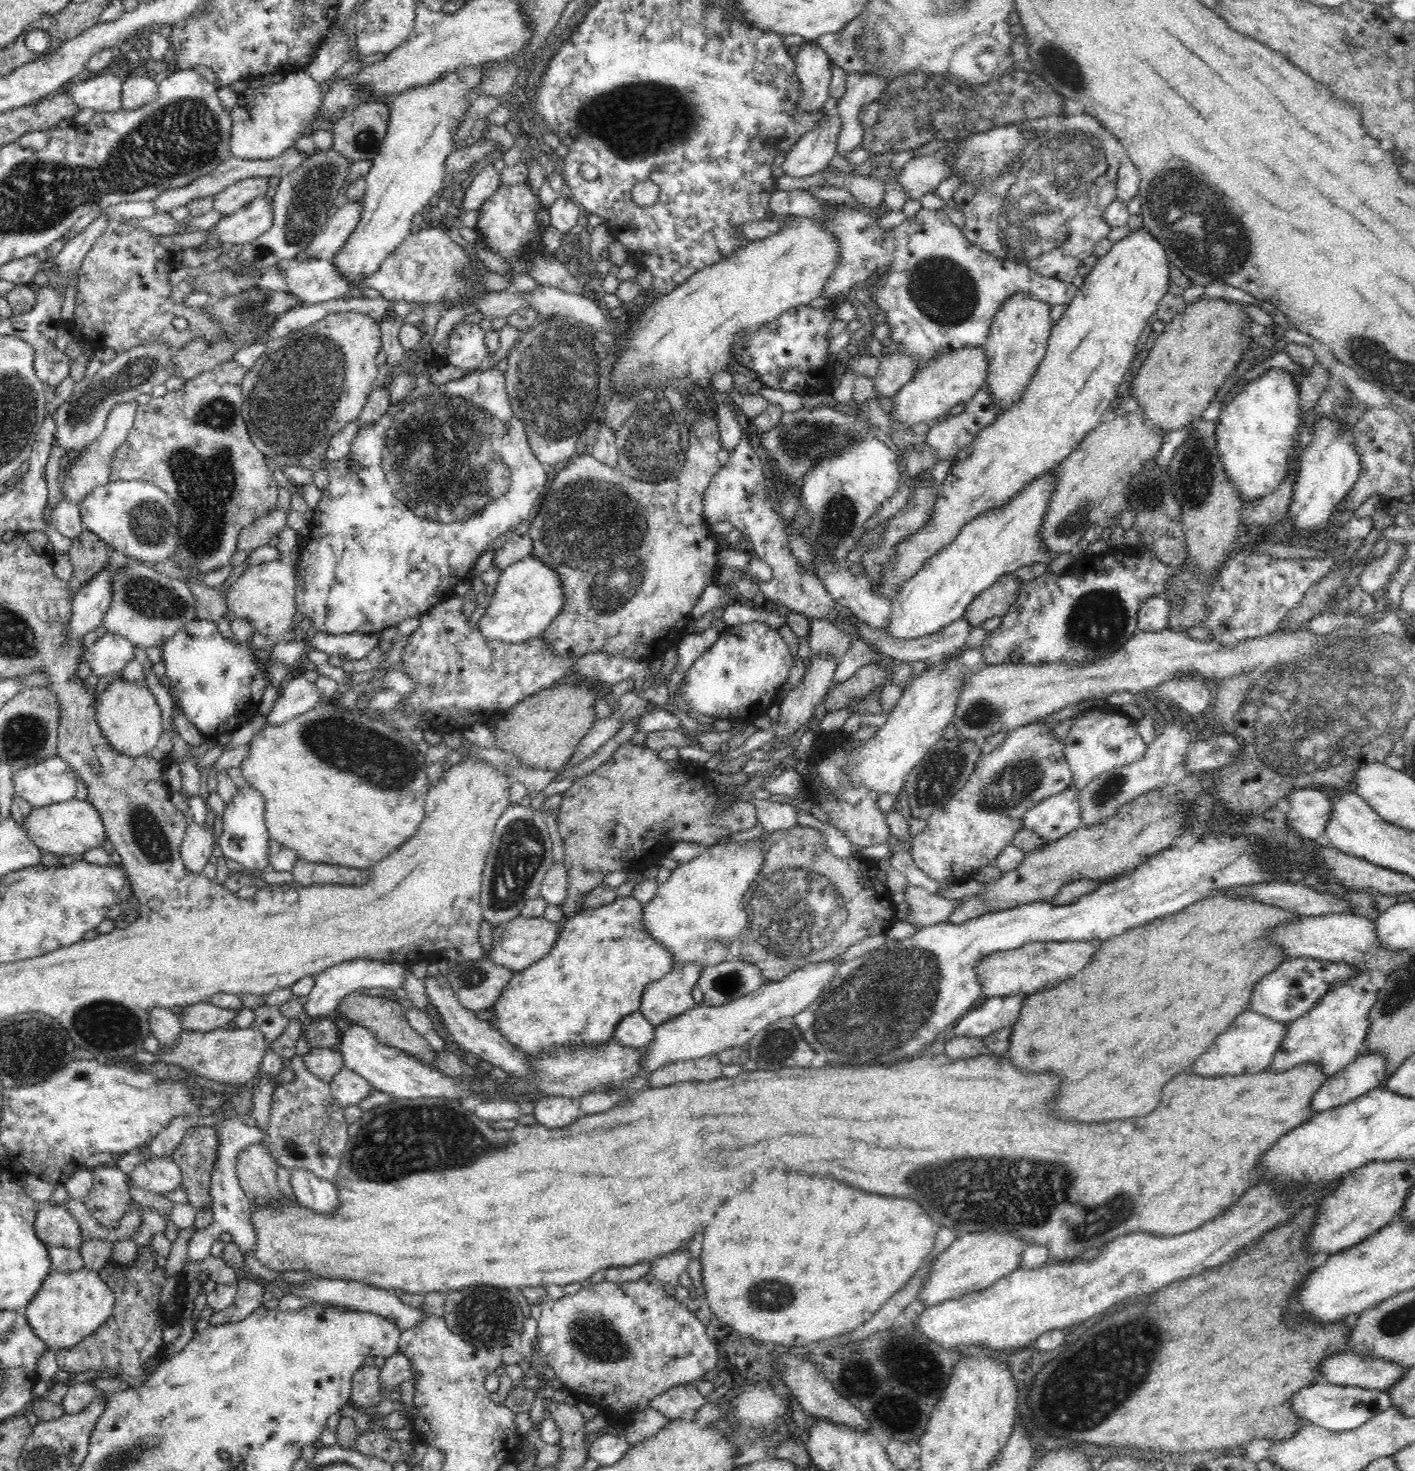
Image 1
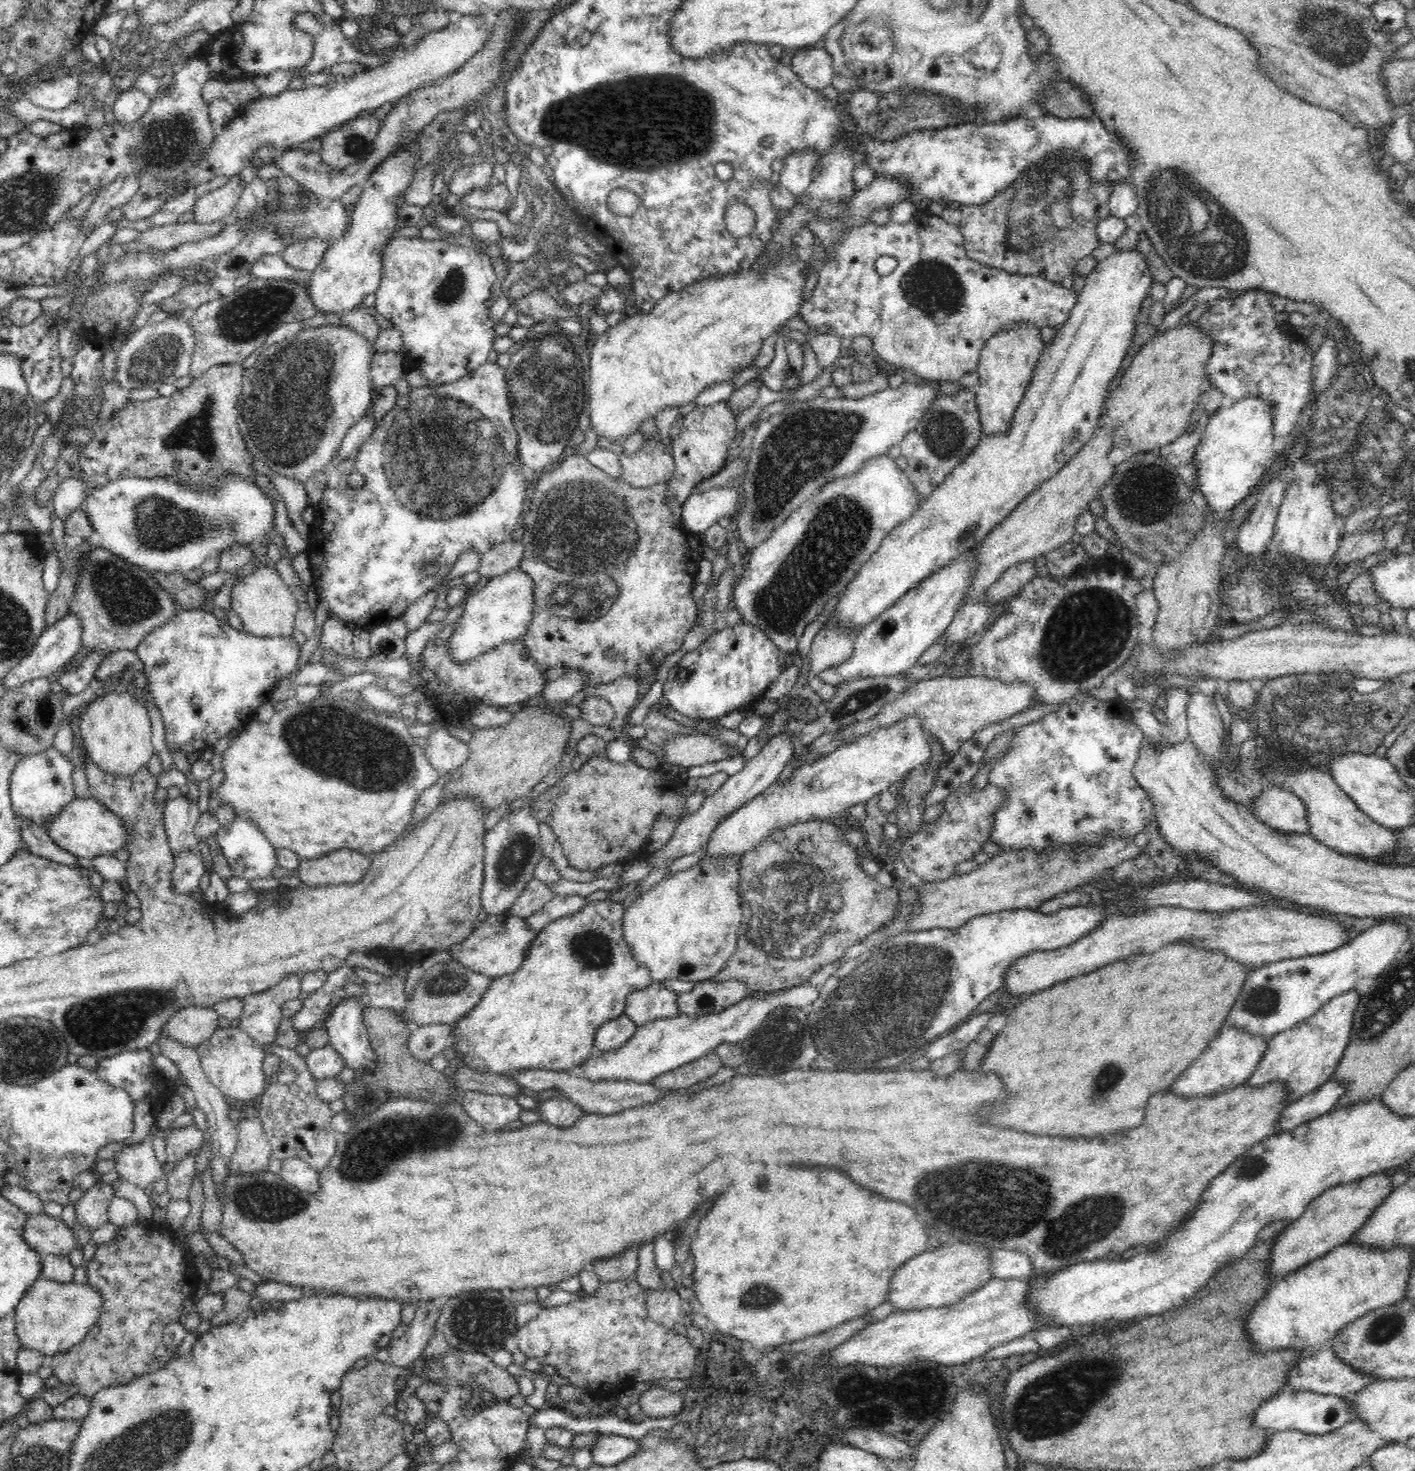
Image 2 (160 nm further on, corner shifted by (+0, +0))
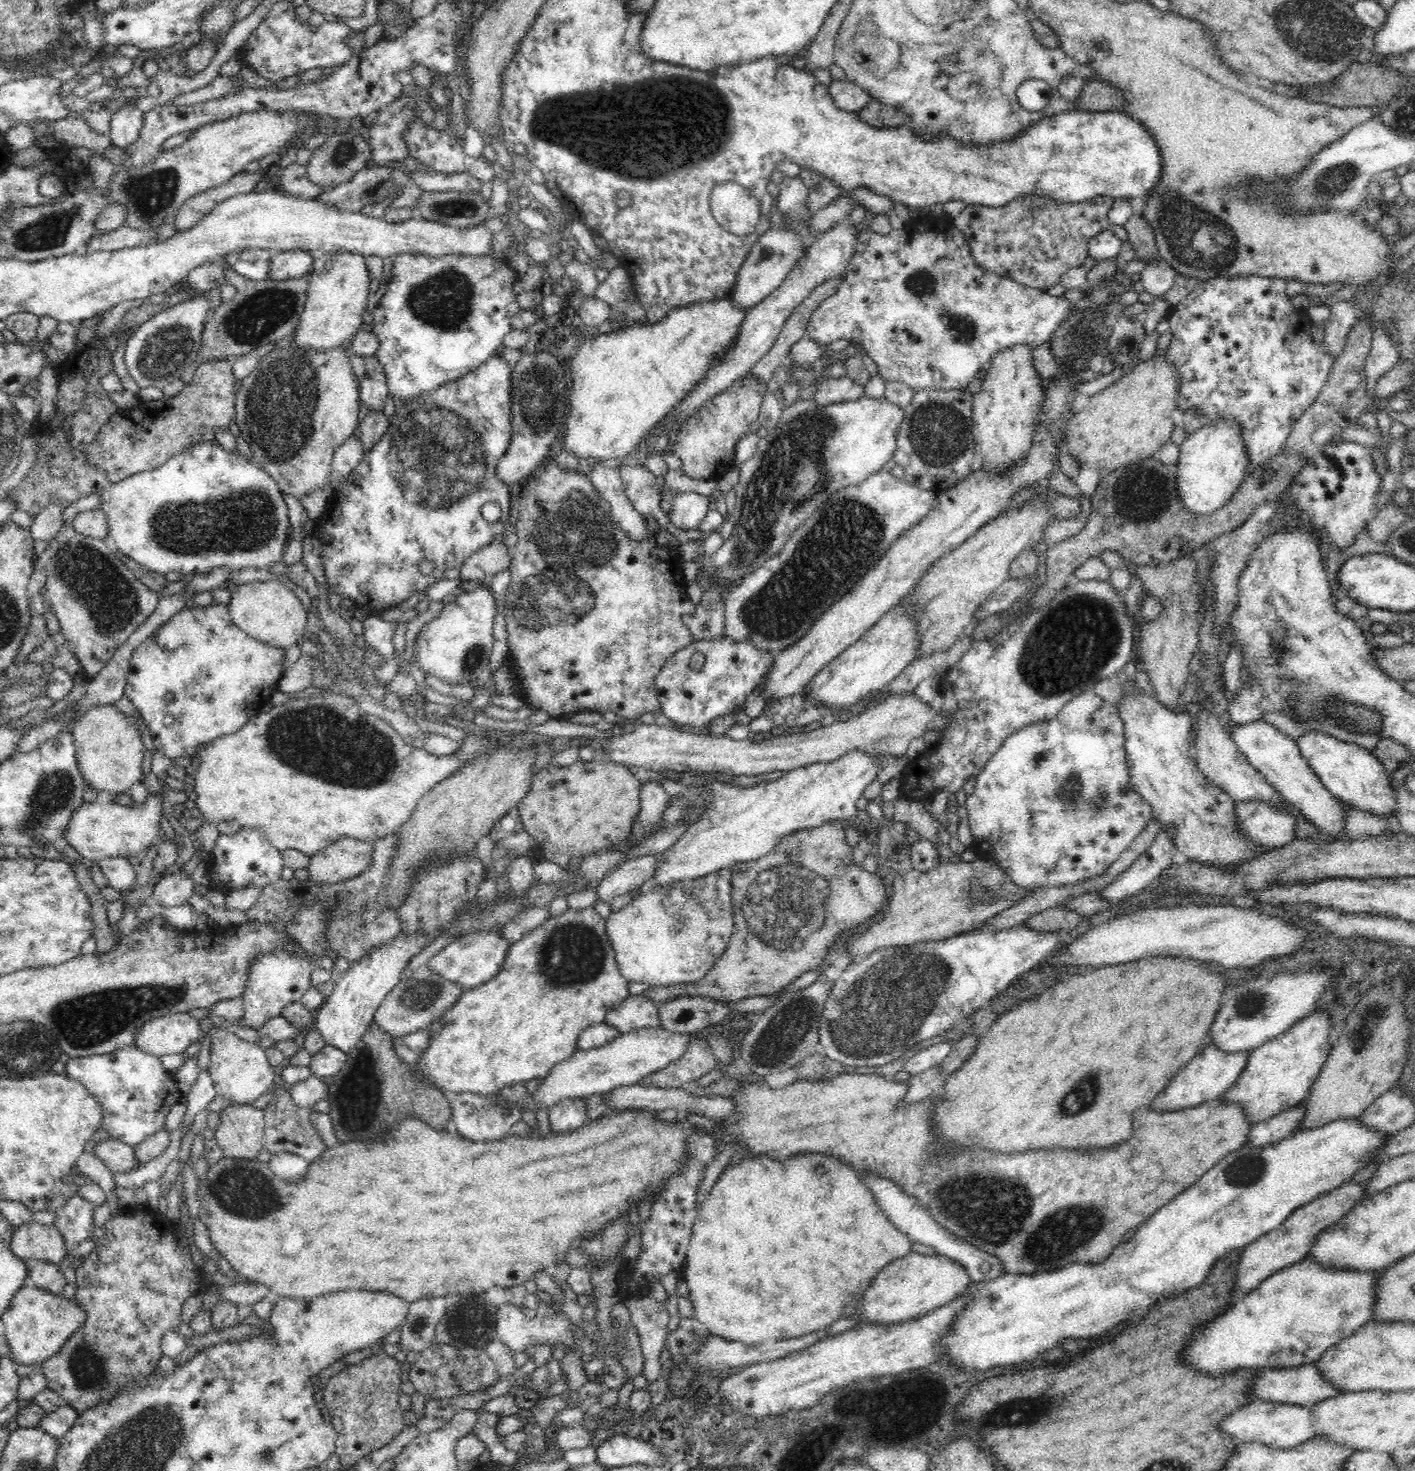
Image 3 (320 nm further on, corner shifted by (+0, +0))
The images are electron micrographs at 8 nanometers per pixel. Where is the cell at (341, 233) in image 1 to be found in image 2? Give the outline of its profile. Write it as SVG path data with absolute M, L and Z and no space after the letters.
M308 238L288 245L282 252L281 258L294 269L312 272L318 267L328 248L330 242L319 238Z

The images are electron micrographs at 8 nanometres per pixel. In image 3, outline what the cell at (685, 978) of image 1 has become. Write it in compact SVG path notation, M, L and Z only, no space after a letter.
M632 995L608 1012L605 1023L622 1035L642 1028L656 1028L660 1024L659 1005L647 996Z

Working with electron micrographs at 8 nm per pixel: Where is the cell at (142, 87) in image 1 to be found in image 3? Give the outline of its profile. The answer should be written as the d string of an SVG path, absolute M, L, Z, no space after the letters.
M122 106L111 116L109 137L111 144L124 149L134 144L142 130L145 112L136 107Z

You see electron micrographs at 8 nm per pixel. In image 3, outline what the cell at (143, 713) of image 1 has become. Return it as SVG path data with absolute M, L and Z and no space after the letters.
M114 704L88 709L74 723L71 733L76 746L78 769L85 783L98 793L118 795L141 783L144 752L148 749L142 742L142 732Z

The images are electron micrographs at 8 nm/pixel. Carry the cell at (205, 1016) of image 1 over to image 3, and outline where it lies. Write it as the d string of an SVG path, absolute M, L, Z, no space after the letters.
M187 1013L156 1018L137 1030L133 1046L154 1056L182 1054L195 1040L201 1040L200 1021Z

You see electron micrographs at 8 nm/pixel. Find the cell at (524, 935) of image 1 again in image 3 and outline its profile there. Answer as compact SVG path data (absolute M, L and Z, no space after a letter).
M504 924L494 926L492 930L478 930L472 934L462 935L432 955L427 962L427 967L442 978L455 982L466 989L490 980L500 972L500 967L508 954L509 946L512 944L499 933L503 926Z

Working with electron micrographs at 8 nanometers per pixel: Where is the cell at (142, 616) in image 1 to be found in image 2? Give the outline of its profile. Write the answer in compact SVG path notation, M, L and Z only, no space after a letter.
M94 543L94 548L81 562L69 612L79 616L82 646L86 652L100 650L103 656L116 650L136 650L148 633L175 616L174 598L143 568Z

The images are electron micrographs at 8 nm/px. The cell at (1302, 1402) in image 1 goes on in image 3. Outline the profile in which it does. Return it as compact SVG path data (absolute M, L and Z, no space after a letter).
M1252 1400L1236 1409L1217 1424L1220 1432L1233 1438L1236 1445L1259 1442L1268 1448L1292 1448L1315 1436L1316 1425L1311 1419L1311 1407L1298 1404Z

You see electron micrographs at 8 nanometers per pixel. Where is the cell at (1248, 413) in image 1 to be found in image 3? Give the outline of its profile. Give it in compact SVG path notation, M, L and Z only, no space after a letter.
M1233 420L1203 423L1191 429L1182 444L1176 466L1176 488L1182 506L1190 514L1210 514L1222 508L1240 488L1248 474L1249 456L1245 449L1241 428Z

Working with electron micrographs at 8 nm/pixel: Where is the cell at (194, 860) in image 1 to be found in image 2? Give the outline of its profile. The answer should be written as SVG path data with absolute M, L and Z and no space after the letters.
M182 852L175 855L172 890L176 894L189 894L199 890L199 883L204 872L205 864L200 854Z

